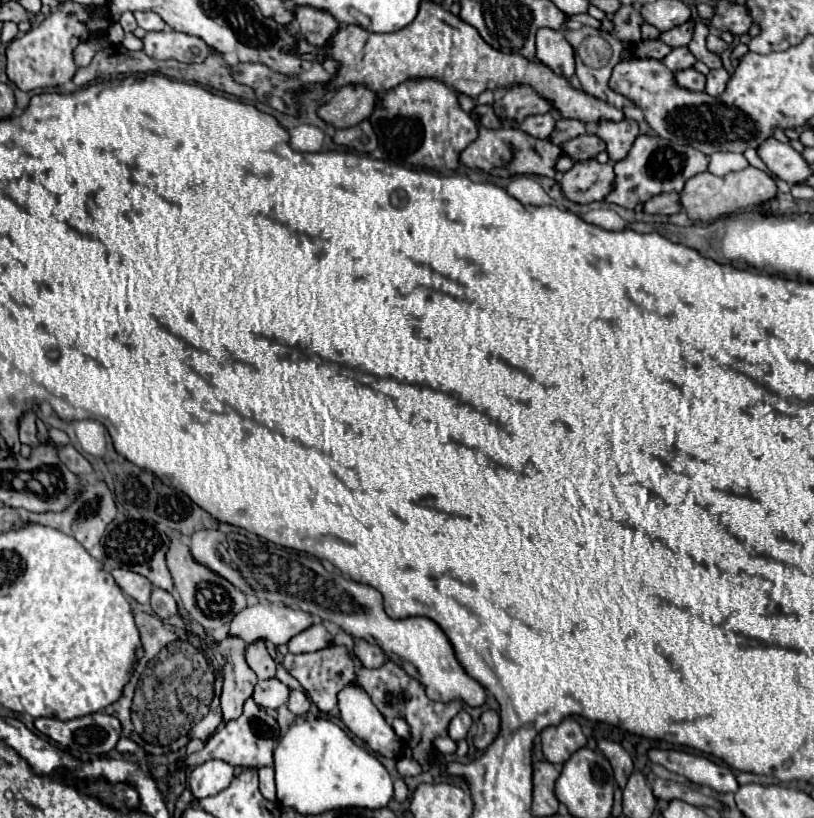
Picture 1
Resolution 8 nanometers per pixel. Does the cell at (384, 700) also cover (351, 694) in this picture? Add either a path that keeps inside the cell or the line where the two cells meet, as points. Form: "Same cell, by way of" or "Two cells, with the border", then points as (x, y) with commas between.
Two cells, with the border (355, 683), (366, 691), (370, 699), (372, 699), (372, 703), (378, 708), (378, 711), (390, 721)

